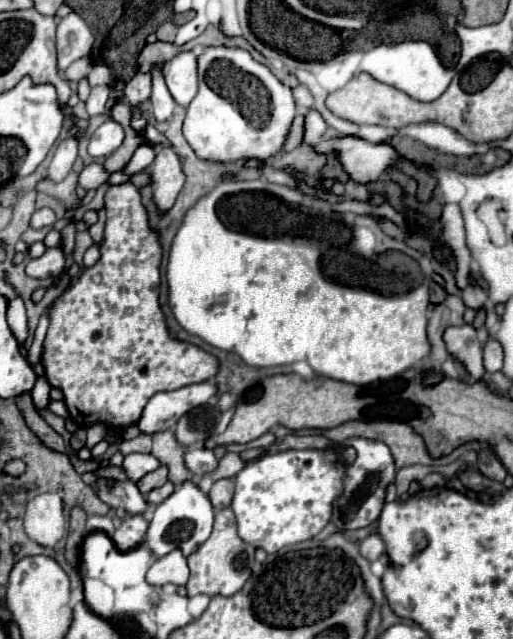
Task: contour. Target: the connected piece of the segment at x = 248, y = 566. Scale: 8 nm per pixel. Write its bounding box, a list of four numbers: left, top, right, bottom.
[186,509,256,597]

